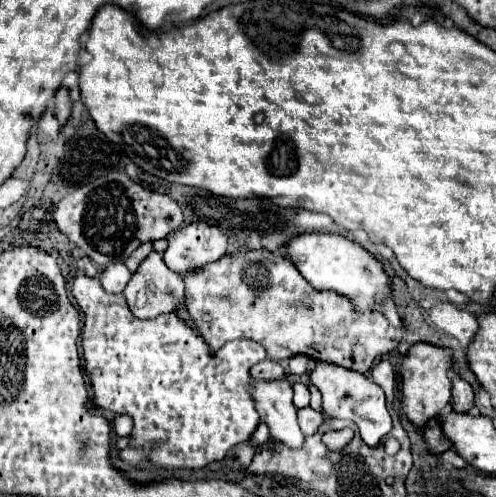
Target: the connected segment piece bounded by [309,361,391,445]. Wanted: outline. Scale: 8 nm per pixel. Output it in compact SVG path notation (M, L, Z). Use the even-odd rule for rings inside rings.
M317 361L313 371L309 373L309 381L321 391L325 413L329 413L335 419L355 421L359 425L359 431L365 443L377 445L391 431L391 415L385 405L385 393L383 389L379 389L379 385L375 385L363 373L355 373L353 369L349 371L341 365Z

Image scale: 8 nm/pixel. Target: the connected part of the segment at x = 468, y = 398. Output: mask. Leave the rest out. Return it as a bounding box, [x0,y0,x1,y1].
[451,377,475,413]

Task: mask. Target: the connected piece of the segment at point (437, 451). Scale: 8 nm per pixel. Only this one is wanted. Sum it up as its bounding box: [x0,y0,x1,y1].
[423,419,453,455]

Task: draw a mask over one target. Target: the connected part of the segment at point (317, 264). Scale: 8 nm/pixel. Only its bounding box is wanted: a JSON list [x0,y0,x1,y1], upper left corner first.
[287,233,393,313]

